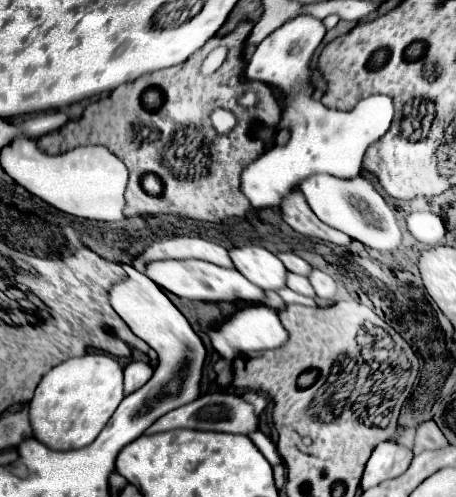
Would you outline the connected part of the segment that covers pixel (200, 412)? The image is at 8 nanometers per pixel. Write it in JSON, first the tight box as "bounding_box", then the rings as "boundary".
{"bounding_box":[145,394,257,434],"boundary":[[[203,394],[191,404],[185,404],[181,408],[175,408],[155,420],[145,434],[157,434],[157,432],[167,432],[175,428],[193,428],[193,430],[211,430],[211,432],[231,432],[231,434],[249,434],[257,430],[257,418],[253,414],[253,406],[247,404],[243,398],[235,394]]]}

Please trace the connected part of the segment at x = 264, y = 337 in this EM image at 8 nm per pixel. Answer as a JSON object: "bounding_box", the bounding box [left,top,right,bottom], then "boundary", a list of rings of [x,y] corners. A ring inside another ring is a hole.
{"bounding_box":[208,306,289,360],"boundary":[[[247,306],[239,312],[235,312],[219,328],[210,329],[208,334],[214,349],[219,352],[222,358],[227,360],[234,360],[237,356],[246,352],[253,352],[253,350],[275,350],[275,348],[283,346],[289,338],[289,334],[283,328],[277,312],[267,308],[267,306]],[[257,314],[259,314],[259,322],[257,322]],[[261,316],[263,316],[263,320],[261,320]]]}

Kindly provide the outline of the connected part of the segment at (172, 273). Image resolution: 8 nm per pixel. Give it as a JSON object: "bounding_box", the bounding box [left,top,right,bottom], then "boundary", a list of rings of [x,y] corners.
{"bounding_box":[145,260,263,302],"boundary":[[[157,260],[147,264],[145,274],[157,286],[187,300],[205,300],[205,302],[235,302],[235,300],[261,302],[263,300],[263,290],[259,286],[253,286],[249,280],[245,280],[235,268],[227,270],[209,264],[205,260]]]}

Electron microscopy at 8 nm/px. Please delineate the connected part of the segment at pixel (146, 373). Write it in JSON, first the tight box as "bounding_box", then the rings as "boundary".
{"bounding_box":[125,362,153,394],"boundary":[[[129,362],[125,366],[125,394],[139,390],[153,376],[153,368],[145,362]]]}

